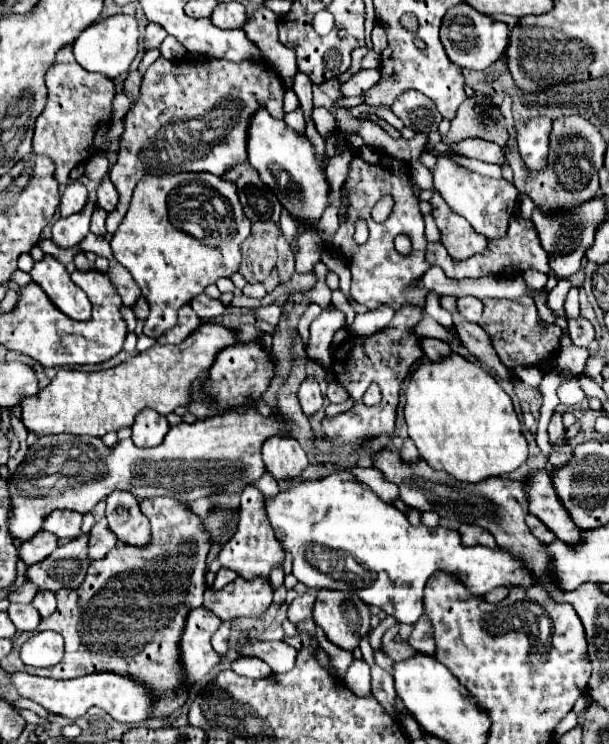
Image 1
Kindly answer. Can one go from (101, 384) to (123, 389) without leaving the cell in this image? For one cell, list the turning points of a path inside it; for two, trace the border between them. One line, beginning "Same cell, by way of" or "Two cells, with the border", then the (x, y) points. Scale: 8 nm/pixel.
Same cell, by way of (112, 392)

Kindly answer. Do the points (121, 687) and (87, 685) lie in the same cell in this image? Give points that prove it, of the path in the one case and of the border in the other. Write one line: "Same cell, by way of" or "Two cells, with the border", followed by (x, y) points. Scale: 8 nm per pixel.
Same cell, by way of (105, 679)

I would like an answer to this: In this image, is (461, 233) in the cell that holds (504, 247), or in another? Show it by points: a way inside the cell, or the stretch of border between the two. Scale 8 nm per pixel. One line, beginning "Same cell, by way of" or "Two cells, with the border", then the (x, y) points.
Two cells, with the border (440, 242), (446, 247), (448, 254), (455, 261), (462, 261), (470, 258), (471, 255), (484, 251), (487, 246), (487, 239)

